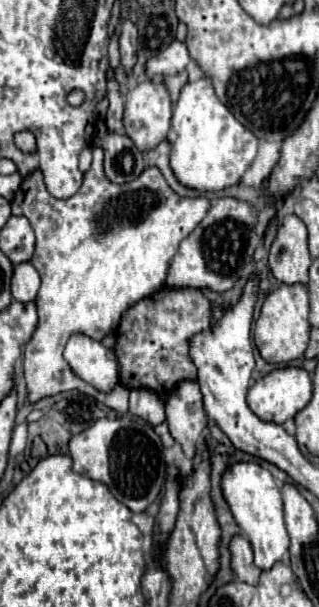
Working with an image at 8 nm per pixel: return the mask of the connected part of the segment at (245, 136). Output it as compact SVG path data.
M209 77L185 83L173 109L171 125L177 135L171 149L171 169L175 177L191 189L219 191L239 183L257 155L257 137L217 99Z

